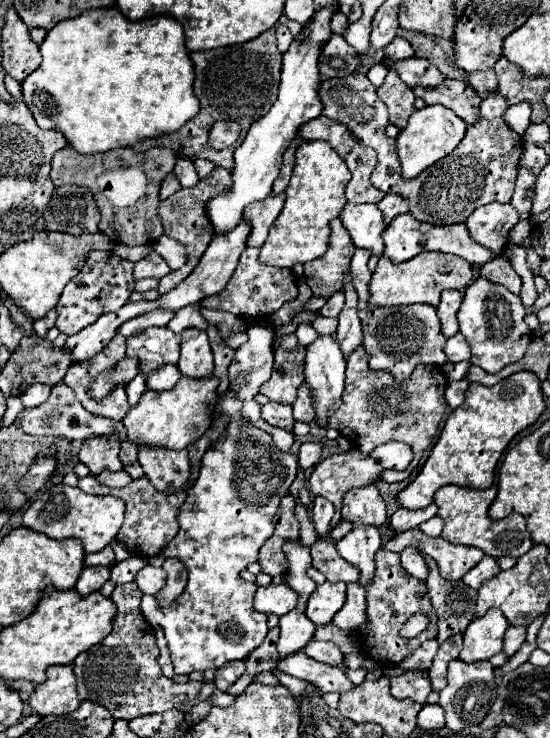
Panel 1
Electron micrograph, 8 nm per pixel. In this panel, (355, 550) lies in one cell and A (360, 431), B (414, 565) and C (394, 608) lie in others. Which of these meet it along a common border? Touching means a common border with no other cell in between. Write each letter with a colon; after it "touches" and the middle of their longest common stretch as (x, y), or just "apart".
A: apart
B: apart
C: touches (374, 566)

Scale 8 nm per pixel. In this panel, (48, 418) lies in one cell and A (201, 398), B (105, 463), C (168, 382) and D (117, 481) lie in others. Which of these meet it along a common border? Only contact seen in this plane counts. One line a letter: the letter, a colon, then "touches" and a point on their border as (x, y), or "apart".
A: touches (126, 434)
B: touches (110, 436)
C: apart
D: touches (127, 473)

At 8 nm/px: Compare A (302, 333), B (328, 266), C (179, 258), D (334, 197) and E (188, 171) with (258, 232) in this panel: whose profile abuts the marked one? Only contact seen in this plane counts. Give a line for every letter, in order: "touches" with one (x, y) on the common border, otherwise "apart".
A: apart
B: apart
C: apart
D: touches (275, 218)
E: apart

